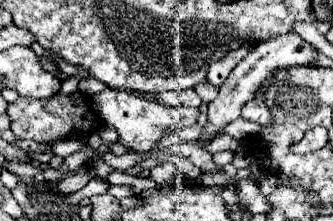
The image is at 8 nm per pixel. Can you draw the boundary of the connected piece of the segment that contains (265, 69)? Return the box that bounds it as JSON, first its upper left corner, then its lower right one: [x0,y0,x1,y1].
[202,32,316,140]

